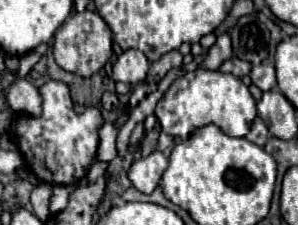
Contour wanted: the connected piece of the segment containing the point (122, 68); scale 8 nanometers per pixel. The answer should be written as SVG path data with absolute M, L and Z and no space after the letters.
M126 50L112 68L112 78L126 84L140 84L148 74L148 58L140 50Z

